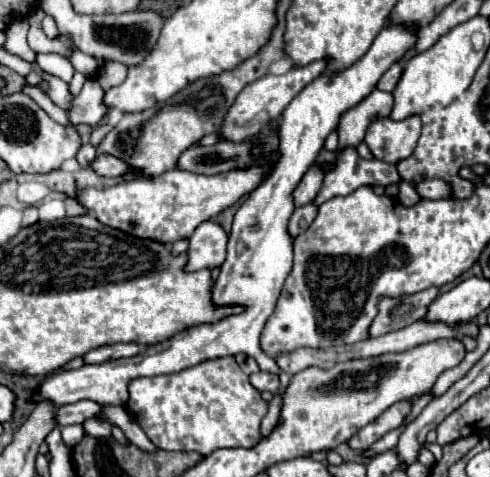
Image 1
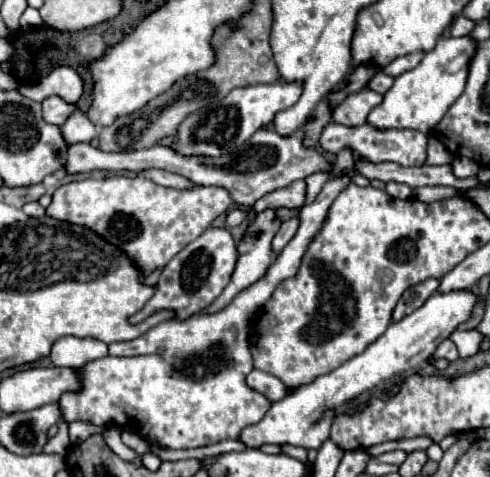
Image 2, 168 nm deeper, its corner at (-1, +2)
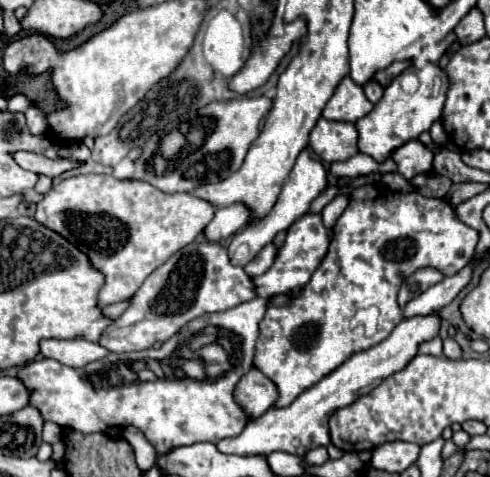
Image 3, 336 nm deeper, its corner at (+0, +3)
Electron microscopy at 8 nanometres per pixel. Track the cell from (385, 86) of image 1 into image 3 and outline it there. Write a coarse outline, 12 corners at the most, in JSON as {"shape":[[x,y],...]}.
{"shape":[[378,80],[364,86],[364,94],[372,104],[380,100],[384,88]]}

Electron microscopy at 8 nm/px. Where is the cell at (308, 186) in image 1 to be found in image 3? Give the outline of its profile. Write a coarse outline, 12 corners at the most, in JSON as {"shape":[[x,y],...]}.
{"shape":[[244,204],[218,208],[206,238],[224,240],[252,222]]}

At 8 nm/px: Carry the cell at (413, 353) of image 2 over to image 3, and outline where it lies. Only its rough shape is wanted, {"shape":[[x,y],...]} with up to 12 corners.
{"shape":[[440,314],[404,318],[290,406],[270,408],[224,454],[304,456],[330,416],[404,370]]}

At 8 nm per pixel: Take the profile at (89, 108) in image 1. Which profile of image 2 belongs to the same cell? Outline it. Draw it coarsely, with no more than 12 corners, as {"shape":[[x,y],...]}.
{"shape":[[49,97],[43,117],[51,125],[61,125],[75,105],[61,97]]}

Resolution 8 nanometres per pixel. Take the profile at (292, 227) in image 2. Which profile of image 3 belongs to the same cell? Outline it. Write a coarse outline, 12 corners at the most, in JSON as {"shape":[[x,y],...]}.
{"shape":[[274,242],[244,266],[250,276],[264,274],[276,258]]}

